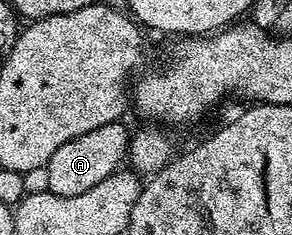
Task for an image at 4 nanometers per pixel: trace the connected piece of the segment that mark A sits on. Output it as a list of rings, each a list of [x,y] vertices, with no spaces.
[[[118,121],[107,125],[99,125],[99,129],[91,129],[91,133],[83,133],[83,137],[75,137],[71,141],[67,141],[67,145],[59,145],[59,149],[55,149],[55,153],[51,153],[49,162],[43,168],[44,186],[48,191],[59,197],[75,197],[75,193],[87,193],[87,189],[92,189],[93,186],[99,185],[99,181],[115,174],[126,162],[129,150],[131,131],[130,128],[125,128],[123,124],[124,122]]]

